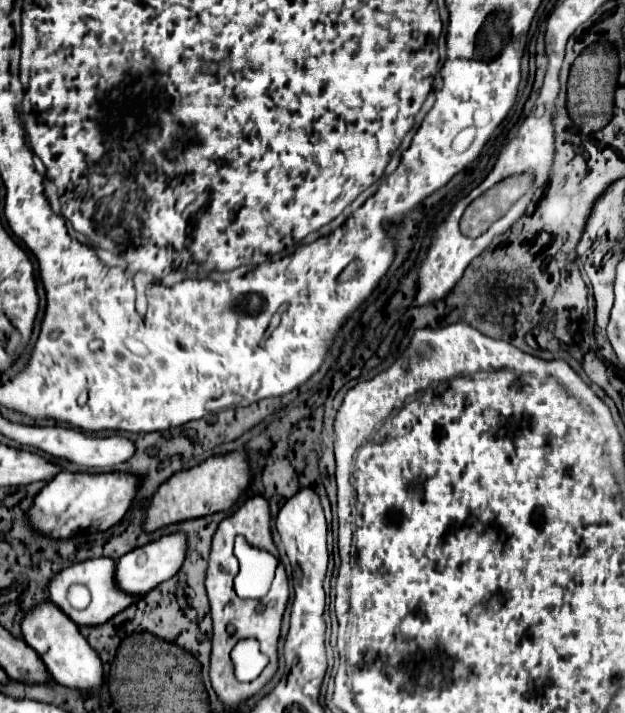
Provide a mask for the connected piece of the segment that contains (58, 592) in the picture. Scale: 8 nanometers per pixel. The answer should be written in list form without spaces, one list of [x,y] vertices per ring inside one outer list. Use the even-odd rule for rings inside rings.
[[[95,558],[95,560],[85,560],[81,564],[73,564],[69,566],[67,570],[59,572],[51,582],[49,582],[49,594],[51,594],[51,602],[57,604],[75,624],[87,624],[87,626],[93,626],[93,624],[103,624],[107,622],[109,618],[113,618],[117,612],[125,610],[127,606],[131,606],[135,600],[139,600],[137,594],[127,594],[123,592],[117,582],[115,582],[115,562],[111,558]],[[73,584],[83,584],[89,588],[89,594],[91,594],[91,602],[85,610],[77,610],[69,604],[67,600],[67,592]]]

